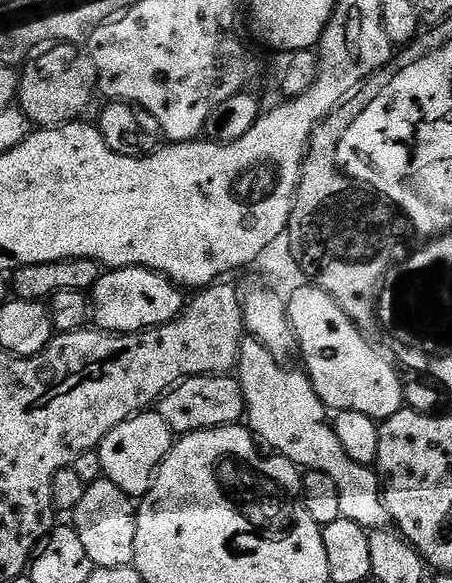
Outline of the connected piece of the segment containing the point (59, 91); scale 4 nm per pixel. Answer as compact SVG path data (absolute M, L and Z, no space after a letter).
M58 42L46 48L22 66L19 73L17 103L35 125L54 126L74 118L88 101L97 85L95 66L90 54L78 44Z

